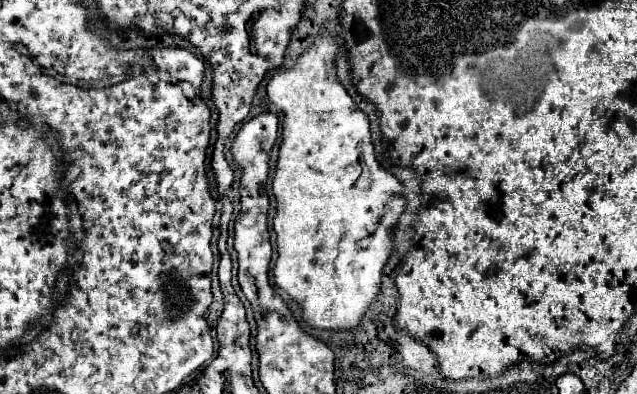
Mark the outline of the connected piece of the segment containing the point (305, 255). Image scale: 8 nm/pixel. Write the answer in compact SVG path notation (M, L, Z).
M323 34L309 50L305 50L297 64L287 70L287 72L279 72L275 74L269 84L267 84L267 94L269 100L279 106L279 110L283 112L283 144L279 150L279 162L277 162L277 172L275 172L275 180L273 180L273 194L277 198L277 216L273 222L273 228L277 232L277 252L279 258L275 262L275 282L279 288L283 288L295 302L301 304L303 308L303 318L305 322L309 322L315 328L333 328L333 330L353 330L359 326L359 320L363 316L363 312L367 310L367 306L373 302L373 298L379 294L379 284L381 284L381 272L383 266L391 254L391 232L393 226L397 224L397 218L401 216L403 208L405 208L405 198L403 198L403 186L399 184L399 180L389 174L387 170L383 170L379 166L379 162L375 160L373 154L373 144L371 144L371 134L369 134L369 120L367 116L357 108L357 104L353 102L353 98L347 94L347 90L341 86L341 82L335 76L335 54L337 54L337 42Z

